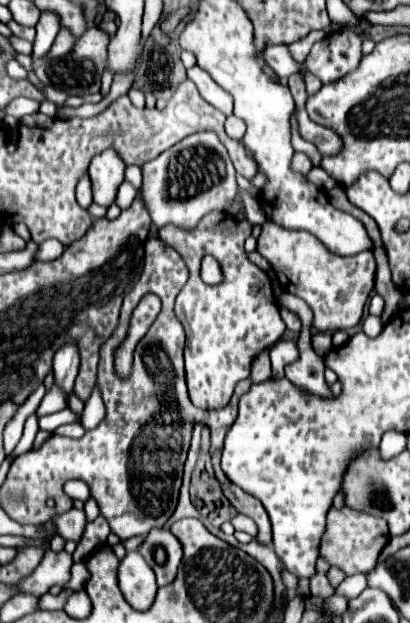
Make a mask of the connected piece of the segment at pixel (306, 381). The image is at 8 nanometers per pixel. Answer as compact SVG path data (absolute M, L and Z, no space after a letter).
M303 326L301 328L301 336L297 340L301 356L299 356L297 362L285 366L285 378L293 386L309 392L311 396L319 396L319 398L331 400L335 396L333 396L329 384L323 378L323 370L325 370L323 360L319 356L311 356L311 334L309 334L309 328L311 326Z

